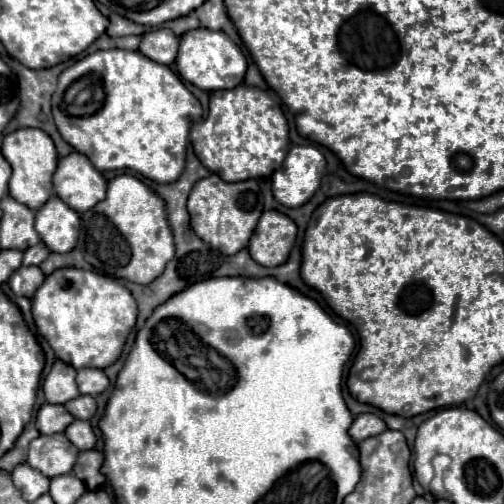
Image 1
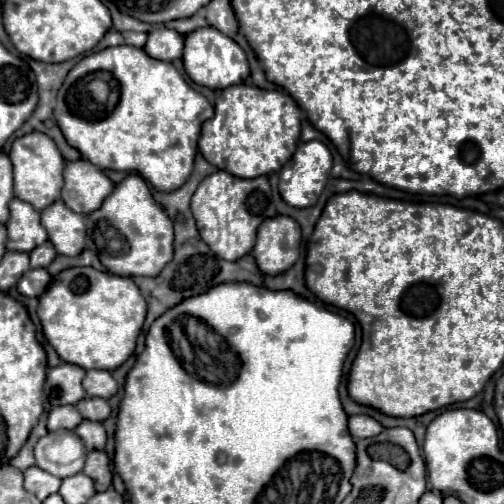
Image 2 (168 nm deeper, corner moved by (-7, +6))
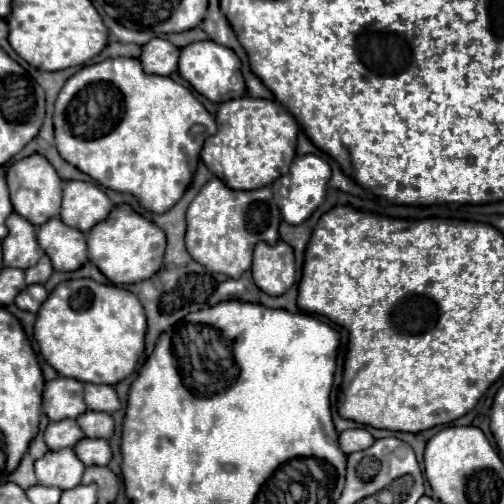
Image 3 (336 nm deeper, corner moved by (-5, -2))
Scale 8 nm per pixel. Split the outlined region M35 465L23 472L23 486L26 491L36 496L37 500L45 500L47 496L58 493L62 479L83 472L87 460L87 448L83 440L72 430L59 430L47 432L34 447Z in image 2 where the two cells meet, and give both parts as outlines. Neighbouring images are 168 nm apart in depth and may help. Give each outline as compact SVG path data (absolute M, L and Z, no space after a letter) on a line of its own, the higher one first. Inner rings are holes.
M72 430L47 432L34 447L35 465L57 478L64 479L83 472L87 448Z
M36 465L30 466L23 472L23 486L26 491L36 496L37 500L45 500L47 496L58 493L62 479L57 478L50 472L45 472Z

